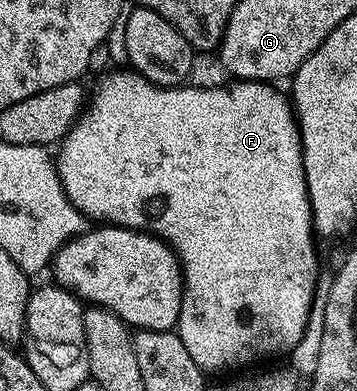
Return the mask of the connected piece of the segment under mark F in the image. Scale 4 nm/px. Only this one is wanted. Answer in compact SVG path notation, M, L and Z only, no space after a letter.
M133 69L127 71L115 71L112 75L107 75L95 87L95 92L90 92L89 102L84 106L82 115L79 116L78 123L71 126L71 132L64 137L58 144L57 150L57 166L59 168L59 180L65 189L65 193L69 197L69 201L82 214L86 215L88 220L98 221L103 225L114 225L117 227L127 227L131 231L146 231L148 235L156 235L163 242L170 245L175 250L175 255L179 259L179 266L183 269L183 308L179 314L177 324L177 333L181 337L181 341L185 345L185 349L189 349L189 357L193 357L193 361L204 372L211 371L227 371L230 367L243 367L246 363L251 363L255 358L267 359L270 355L283 355L294 352L297 341L303 339L303 334L307 328L307 322L311 319L311 308L315 305L315 296L320 290L319 287L319 251L315 248L315 239L317 240L317 232L315 222L311 216L311 202L309 201L309 193L307 192L307 182L305 181L305 169L303 168L303 142L299 136L299 121L295 117L295 108L292 100L286 94L283 95L278 91L278 86L272 85L270 82L257 83L253 79L244 79L242 81L232 82L231 91L227 87L191 87L192 85L180 85L178 87L159 87L155 83L151 83L143 75L138 75Z

